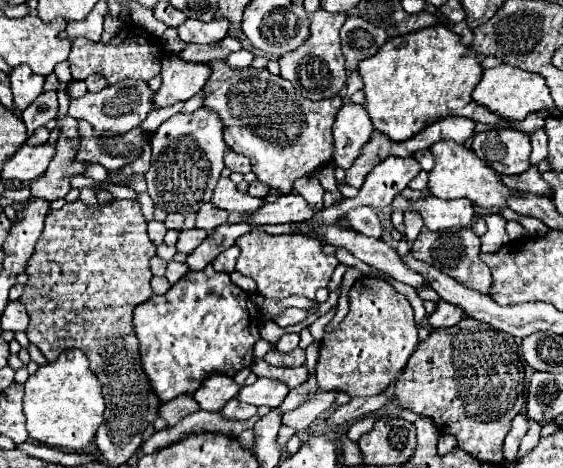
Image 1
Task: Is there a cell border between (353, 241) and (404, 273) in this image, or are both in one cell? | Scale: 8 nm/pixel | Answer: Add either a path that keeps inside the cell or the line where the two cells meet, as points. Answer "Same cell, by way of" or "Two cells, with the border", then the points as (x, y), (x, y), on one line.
Same cell, by way of (376, 259)

